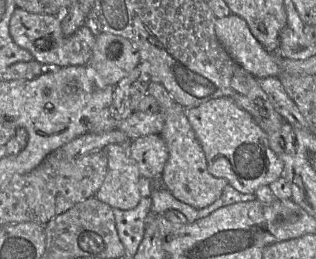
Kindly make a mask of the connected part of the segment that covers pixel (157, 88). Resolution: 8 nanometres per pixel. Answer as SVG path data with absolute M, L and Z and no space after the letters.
M151 81L148 93L155 97L164 117L160 134L167 145L169 157L162 173L163 187L194 208L202 209L211 205L222 195L228 181L209 172L205 153L188 120L186 108L176 102L161 83Z

